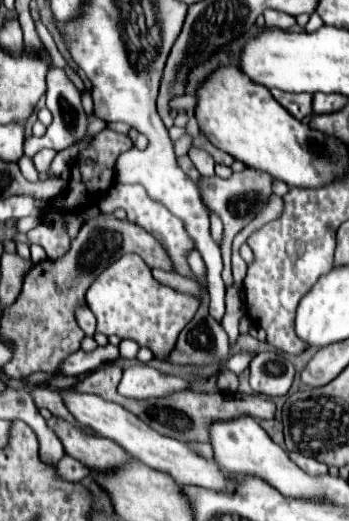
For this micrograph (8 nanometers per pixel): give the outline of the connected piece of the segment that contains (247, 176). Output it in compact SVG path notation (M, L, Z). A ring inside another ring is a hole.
M245 167L241 173L233 173L229 179L221 179L221 177L201 177L199 179L199 191L203 193L203 201L209 209L215 209L219 213L219 217L223 219L223 241L221 241L221 254L225 267L223 268L222 279L227 287L233 285L233 275L231 269L231 241L233 235L239 233L249 219L255 217L257 209L261 209L261 205L267 201L267 197L271 195L271 181L273 177L267 175L265 171L253 169L253 167Z

